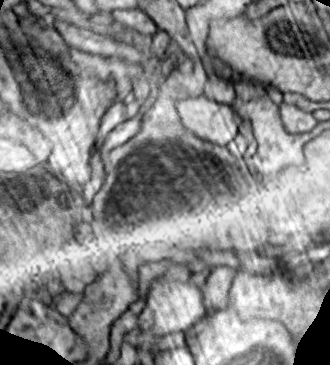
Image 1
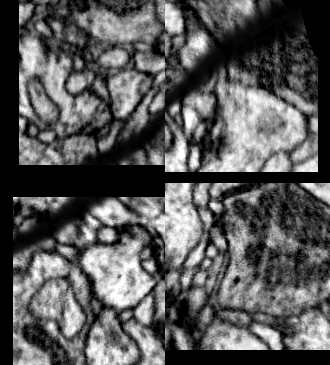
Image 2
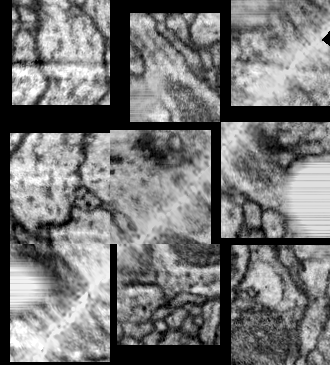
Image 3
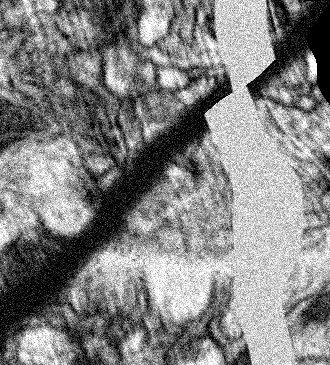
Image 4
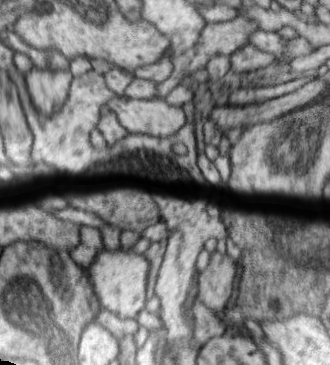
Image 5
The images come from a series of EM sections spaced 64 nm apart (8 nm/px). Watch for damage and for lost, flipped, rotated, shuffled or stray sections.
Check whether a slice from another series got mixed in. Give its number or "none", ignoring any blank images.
3

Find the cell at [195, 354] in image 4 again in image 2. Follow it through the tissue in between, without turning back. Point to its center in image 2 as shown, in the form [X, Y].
[105, 347]

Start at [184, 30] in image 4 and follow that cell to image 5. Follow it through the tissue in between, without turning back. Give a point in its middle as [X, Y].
[128, 6]

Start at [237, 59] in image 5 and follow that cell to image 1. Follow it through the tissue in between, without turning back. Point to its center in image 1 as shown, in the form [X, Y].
[138, 21]

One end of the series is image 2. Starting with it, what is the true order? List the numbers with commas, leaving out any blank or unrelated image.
2, 4, 5, 1

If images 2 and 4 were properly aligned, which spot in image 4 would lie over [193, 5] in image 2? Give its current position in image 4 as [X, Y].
[131, 15]

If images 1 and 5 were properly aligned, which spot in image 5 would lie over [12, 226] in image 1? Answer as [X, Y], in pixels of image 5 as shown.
[278, 254]

